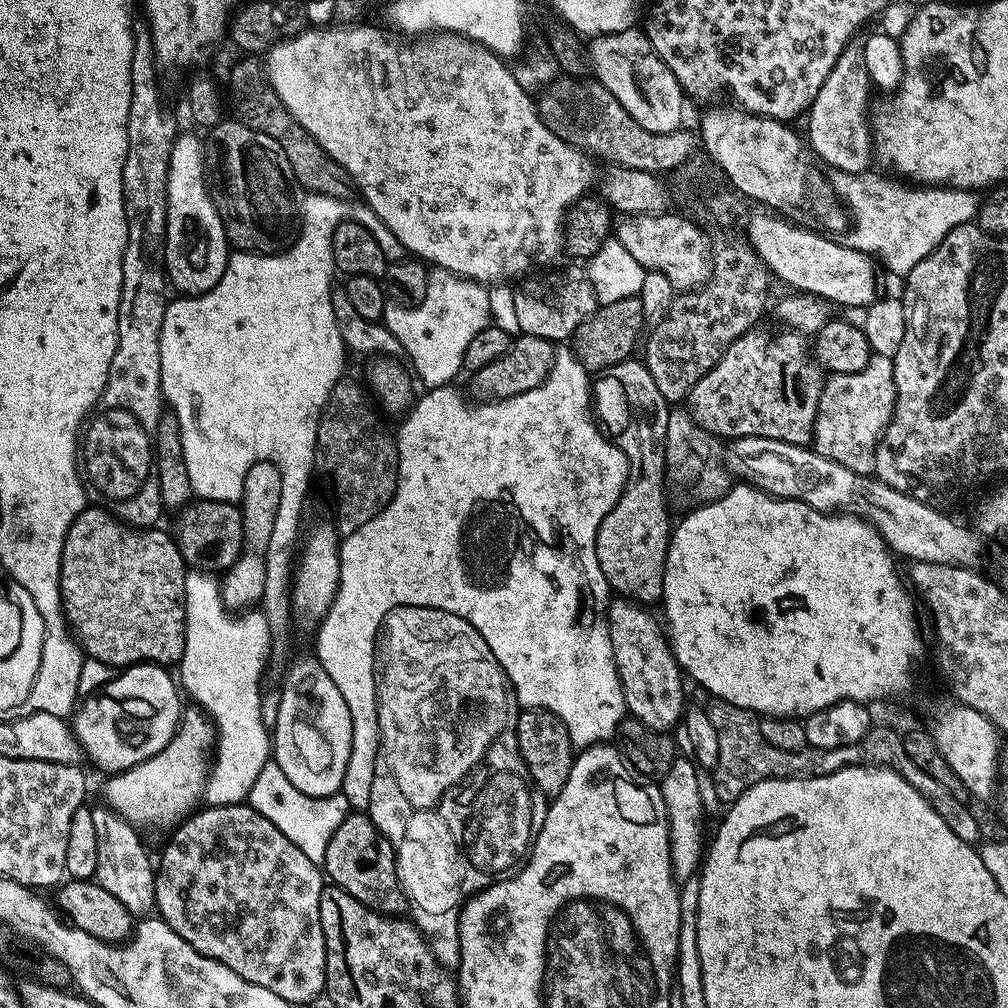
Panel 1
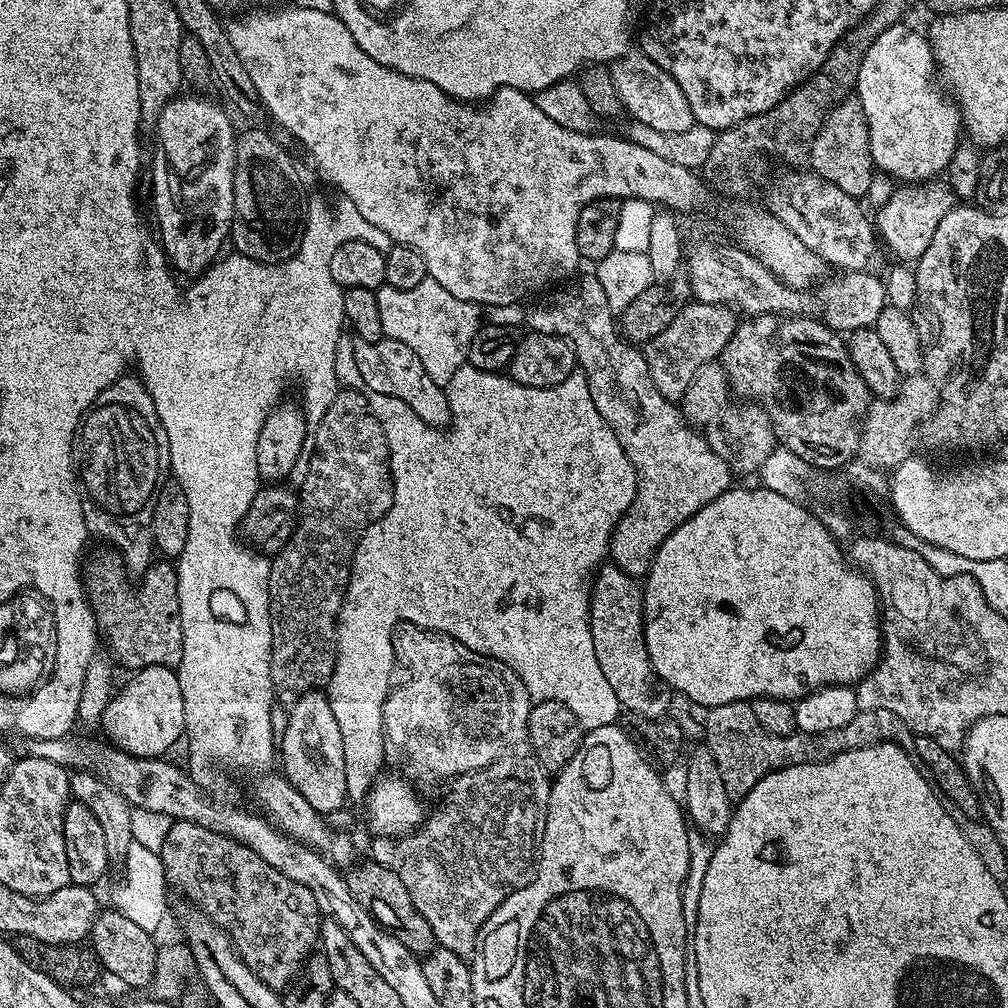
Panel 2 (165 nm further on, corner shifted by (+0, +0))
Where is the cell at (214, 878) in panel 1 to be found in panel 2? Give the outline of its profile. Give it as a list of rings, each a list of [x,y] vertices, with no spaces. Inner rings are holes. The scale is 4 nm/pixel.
[[[174,820],[159,852],[165,878],[173,889],[175,887],[189,901],[191,907],[198,908],[218,927],[224,929],[236,946],[240,957],[250,966],[250,970],[266,986],[283,990],[304,967],[304,961],[312,955],[320,939],[322,913],[314,894],[306,890],[294,878],[286,878],[270,862],[264,862],[250,846],[238,842],[221,832],[198,826],[193,820]]]

